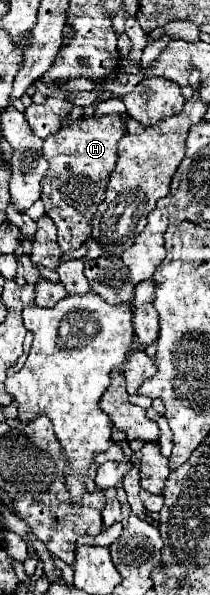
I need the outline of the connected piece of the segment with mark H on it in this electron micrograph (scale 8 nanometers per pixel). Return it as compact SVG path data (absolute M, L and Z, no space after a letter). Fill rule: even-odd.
M106 114L100 118L78 118L72 124L62 126L58 134L44 140L44 156L50 166L42 178L40 200L44 202L46 214L58 228L58 246L62 248L62 254L72 254L92 238L90 220L106 196L110 172L118 160L116 144L122 136L126 136L122 116Z

